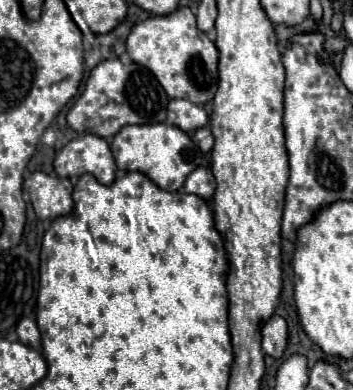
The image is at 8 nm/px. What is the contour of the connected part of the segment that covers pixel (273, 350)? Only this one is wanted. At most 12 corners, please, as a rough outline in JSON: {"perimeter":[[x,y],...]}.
{"perimeter":[[273,315],[261,327],[261,347],[279,359],[287,345],[287,323]]}

